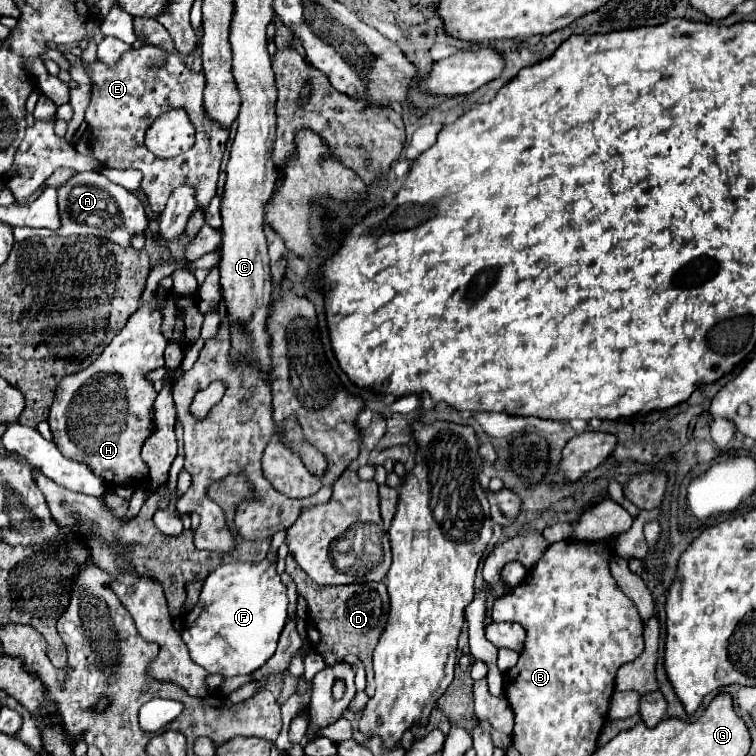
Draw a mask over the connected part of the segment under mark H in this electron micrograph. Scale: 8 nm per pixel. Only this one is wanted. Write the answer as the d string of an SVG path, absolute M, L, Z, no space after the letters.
M158 287L152 301L130 315L104 353L84 371L64 377L56 389L48 419L56 445L68 459L88 463L108 487L148 477L148 465L140 457L140 447L148 437L150 403L158 395L148 373L164 365L164 317L158 303L168 295L164 287Z

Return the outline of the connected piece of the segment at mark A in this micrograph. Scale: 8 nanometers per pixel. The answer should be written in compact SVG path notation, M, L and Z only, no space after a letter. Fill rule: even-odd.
M84 171L76 173L68 183L58 189L60 217L64 227L60 231L44 231L44 228L16 227L13 229L15 242L21 242L33 237L45 238L48 235L96 235L118 243L120 247L130 247L134 235L146 233L148 219L142 203L120 185L110 183L100 171Z

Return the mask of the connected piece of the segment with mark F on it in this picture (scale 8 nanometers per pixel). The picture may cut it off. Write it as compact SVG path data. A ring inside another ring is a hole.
M278 559L260 563L230 561L204 579L200 601L186 615L182 629L182 639L194 663L208 673L234 677L254 673L276 653L276 643L288 617L286 585L276 571L276 563Z

